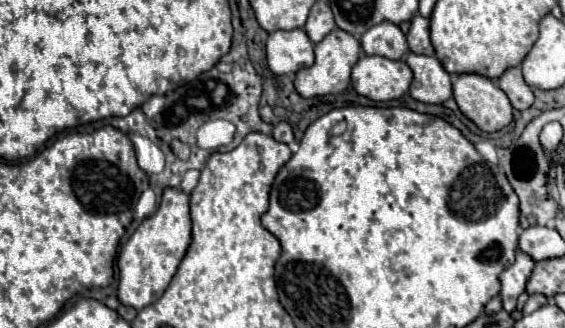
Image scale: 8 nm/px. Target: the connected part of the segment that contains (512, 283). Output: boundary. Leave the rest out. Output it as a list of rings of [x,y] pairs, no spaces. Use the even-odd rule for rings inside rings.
[[[518,252],[514,264],[510,264],[500,274],[500,284],[502,284],[500,296],[502,296],[502,302],[504,302],[504,310],[508,310],[508,312],[516,310],[516,300],[526,290],[526,280],[530,278],[534,264],[536,262],[528,254]]]

